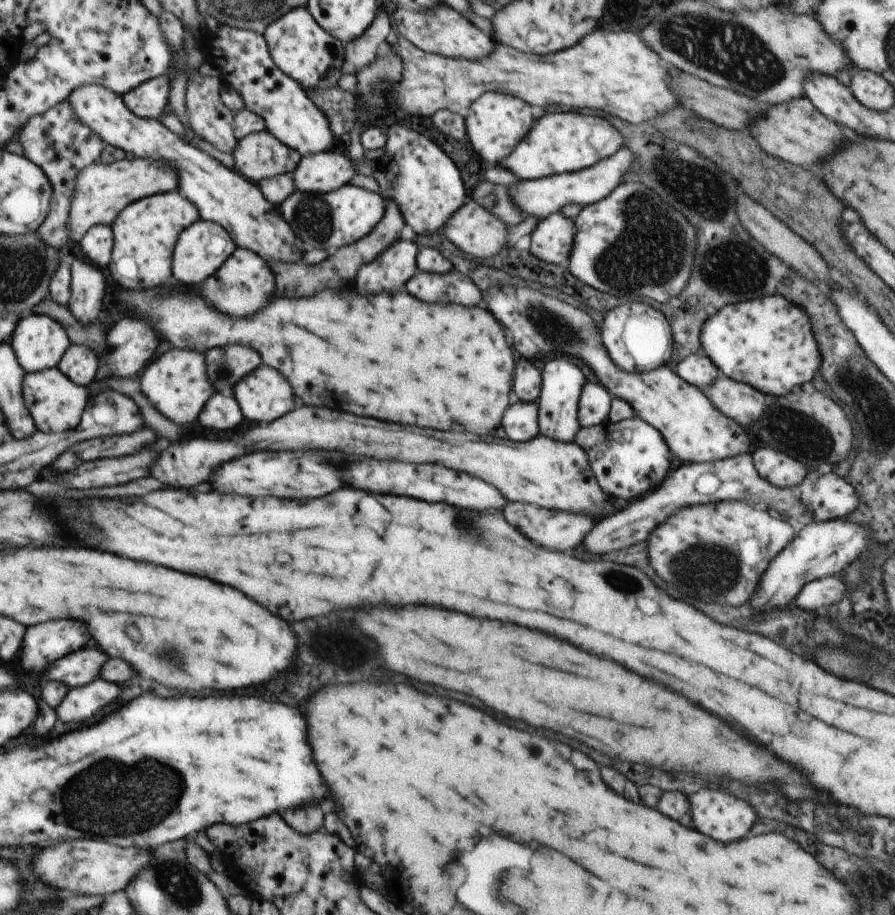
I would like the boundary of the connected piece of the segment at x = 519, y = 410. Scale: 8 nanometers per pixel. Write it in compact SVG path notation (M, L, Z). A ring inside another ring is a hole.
M516 402L502 418L502 428L510 440L526 442L538 434L538 404L536 402Z

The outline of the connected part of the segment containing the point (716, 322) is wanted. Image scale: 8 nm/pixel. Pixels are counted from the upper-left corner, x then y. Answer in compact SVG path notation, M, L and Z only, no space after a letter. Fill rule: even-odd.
M782 295L735 302L705 321L700 333L701 353L726 377L778 397L810 382L821 365L822 355L810 326L802 309Z

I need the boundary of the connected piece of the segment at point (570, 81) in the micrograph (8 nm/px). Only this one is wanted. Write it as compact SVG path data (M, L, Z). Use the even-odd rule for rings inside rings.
M596 30L578 46L546 56L522 54L498 44L486 58L468 62L460 58L444 58L436 53L426 54L398 34L394 34L386 46L402 60L402 82L396 86L394 104L412 116L432 116L442 108L450 112L466 112L470 104L490 91L518 96L533 106L556 104L576 110L592 108L632 124L652 122L657 114L664 115L680 102L671 91L672 72L668 68L672 67L664 68L658 54L632 31Z

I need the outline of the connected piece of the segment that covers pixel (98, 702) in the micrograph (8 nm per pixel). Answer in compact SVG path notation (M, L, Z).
M102 678L81 687L70 688L56 708L58 718L62 722L74 722L74 724L86 722L92 716L96 716L102 708L112 704L120 692L116 683Z

